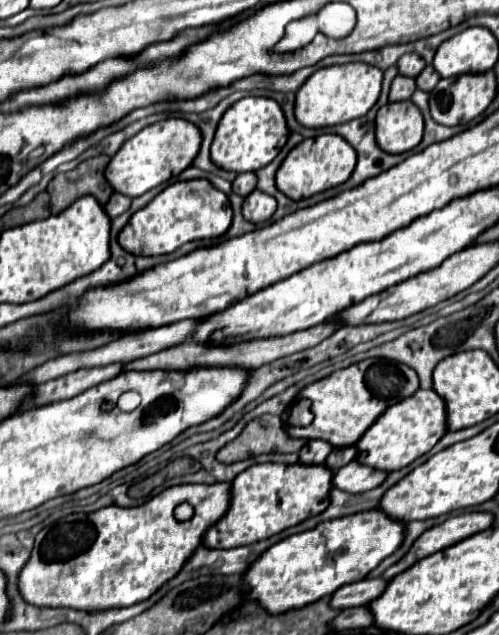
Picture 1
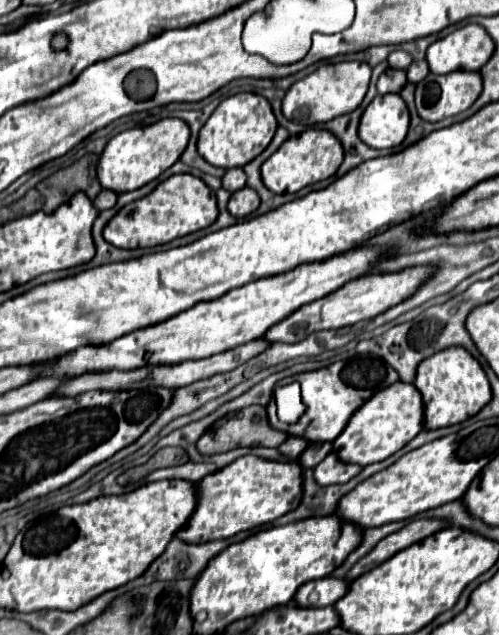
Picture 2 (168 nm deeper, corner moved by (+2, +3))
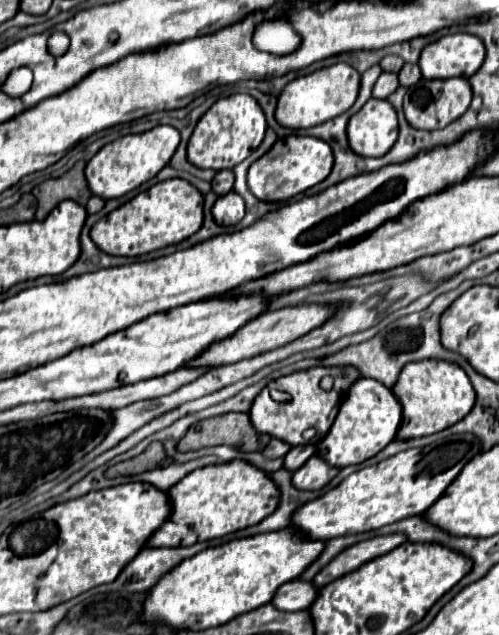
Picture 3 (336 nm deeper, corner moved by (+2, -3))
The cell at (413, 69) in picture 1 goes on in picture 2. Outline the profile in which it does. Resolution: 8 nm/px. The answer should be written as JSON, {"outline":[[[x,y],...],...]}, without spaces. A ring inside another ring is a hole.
{"outline":[[[396,50],[396,52],[392,52],[392,54],[388,56],[388,64],[390,64],[392,68],[408,70],[408,66],[412,64],[412,56],[410,56],[408,52],[404,52],[404,50]]]}

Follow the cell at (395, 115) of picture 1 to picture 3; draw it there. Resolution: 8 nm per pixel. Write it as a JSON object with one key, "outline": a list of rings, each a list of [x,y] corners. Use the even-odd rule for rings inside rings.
{"outline":[[[370,98],[346,126],[346,136],[352,152],[358,156],[380,158],[398,138],[398,118],[388,100]]]}

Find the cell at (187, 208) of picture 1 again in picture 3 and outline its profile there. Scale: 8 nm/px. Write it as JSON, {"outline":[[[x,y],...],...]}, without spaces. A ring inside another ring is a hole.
{"outline":[[[174,178],[166,182],[158,182],[146,192],[136,194],[132,200],[112,210],[106,218],[96,222],[90,230],[92,242],[106,254],[112,256],[142,256],[170,244],[178,244],[192,234],[196,234],[202,226],[202,194],[186,180]]]}

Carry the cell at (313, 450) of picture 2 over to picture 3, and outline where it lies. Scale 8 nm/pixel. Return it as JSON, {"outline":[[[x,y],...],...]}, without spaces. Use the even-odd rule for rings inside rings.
{"outline":[[[304,444],[304,446],[296,446],[290,448],[290,452],[284,456],[284,468],[294,472],[298,470],[310,456],[314,456],[314,444]]]}

